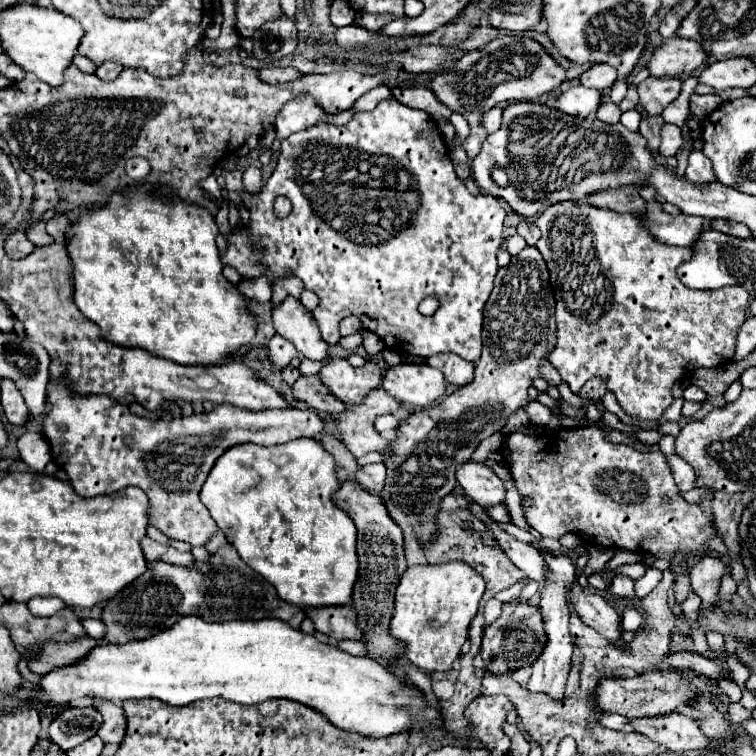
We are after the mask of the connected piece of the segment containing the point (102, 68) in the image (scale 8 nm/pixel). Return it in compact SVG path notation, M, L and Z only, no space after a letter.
M102 62L100 66L98 66L98 70L96 70L96 76L100 78L100 80L104 80L104 82L110 82L110 80L114 80L122 70L124 70L126 66L122 66L120 62Z

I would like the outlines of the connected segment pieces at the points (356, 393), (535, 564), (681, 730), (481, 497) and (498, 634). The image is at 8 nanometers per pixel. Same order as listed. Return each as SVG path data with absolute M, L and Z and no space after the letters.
M330 360L320 370L320 382L344 404L362 402L364 396L382 382L382 372L376 362L366 362L362 368L350 366L346 360Z
M486 522L486 528L494 534L498 546L506 552L508 560L516 568L520 568L526 574L526 578L544 584L544 562L540 558L538 548L534 548L532 544L526 544L526 542L516 540L512 534L508 534L506 530L502 530L494 522Z
M670 712L652 718L636 718L630 720L624 728L626 732L634 730L644 734L646 738L664 744L672 752L688 752L688 750L716 750L716 746L708 746L700 730L696 730L696 722L692 718Z
M468 460L456 468L456 478L466 496L476 504L504 504L504 484L486 464Z
M510 600L502 606L502 614L484 628L480 656L484 658L484 662L492 674L506 674L516 668L532 666L538 660L538 656L542 654L546 640L548 640L548 634L544 630L544 620L542 620L540 608L530 602Z

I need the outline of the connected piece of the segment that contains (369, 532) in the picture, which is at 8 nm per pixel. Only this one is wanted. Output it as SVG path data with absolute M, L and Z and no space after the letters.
M342 482L340 490L332 494L332 502L346 512L356 530L358 530L358 582L354 586L354 608L358 612L358 626L366 634L366 646L370 650L370 656L378 662L386 662L390 656L400 656L400 646L388 638L388 622L392 620L392 606L394 606L394 592L396 586L406 570L404 560L404 540L402 530L388 518L388 512L378 496L374 496L368 488L360 486L358 482Z

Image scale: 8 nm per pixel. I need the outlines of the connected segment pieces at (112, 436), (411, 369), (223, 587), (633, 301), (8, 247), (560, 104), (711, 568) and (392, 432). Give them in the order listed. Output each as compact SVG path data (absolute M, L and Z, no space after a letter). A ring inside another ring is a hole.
M50 378L48 382L48 410L42 418L42 436L50 444L52 460L68 474L72 488L84 496L94 498L100 494L114 494L122 488L136 486L146 492L150 500L148 518L152 526L156 526L162 534L166 534L170 540L182 540L190 546L204 546L208 538L218 530L218 526L212 522L206 506L200 502L198 494L202 484L206 482L210 470L214 468L216 460L232 446L238 444L258 444L258 446L276 446L284 444L296 438L314 438L322 432L324 420L314 410L244 410L236 408L232 404L218 404L210 412L192 414L192 416L176 416L170 420L148 420L144 416L132 414L126 406L114 402L106 396L72 396L70 392L70 378ZM132 434L134 436L134 448L128 448L124 444L124 438Z
M398 364L384 374L384 390L414 408L432 406L444 394L444 376L428 364Z
M232 544L222 546L210 554L206 562L194 562L194 568L180 568L168 562L148 562L144 576L110 598L100 614L106 626L104 640L110 644L124 644L130 640L144 640L174 626L178 616L198 616L202 620L260 620L278 618L292 628L300 628L304 610L278 598L274 588L250 566L246 566Z
M560 202L550 208L546 208L538 220L536 226L542 230L542 238L538 240L536 248L546 260L548 272L550 272L550 284L554 288L556 296L556 348L552 354L548 354L548 362L560 372L564 382L570 386L574 394L580 392L580 388L594 376L602 378L606 382L606 390L612 392L622 406L624 412L636 418L644 420L660 420L662 412L672 402L672 386L680 378L690 376L696 368L716 368L724 366L728 360L732 360L732 346L736 340L736 330L746 320L746 308L748 308L748 292L740 286L726 286L720 290L688 290L676 276L676 268L692 256L690 248L678 248L678 246L664 246L656 242L652 236L648 236L644 222L640 222L634 214L618 214L612 210L594 210L594 206L582 204L582 202Z
M24 222L18 230L14 230L6 240L4 240L4 250L10 258L24 258L34 250L34 244L26 238L26 230L28 230L28 222Z
M584 86L566 90L560 98L552 100L552 108L576 118L594 118L600 106L600 92Z
M700 558L690 570L692 590L702 598L702 606L710 606L718 600L720 578L724 574L724 562L716 558Z
M388 414L388 416L378 416L378 420L376 420L374 424L376 424L376 432L378 432L382 438L390 440L392 436L396 436L396 426L400 424L400 420L398 420L396 416Z

